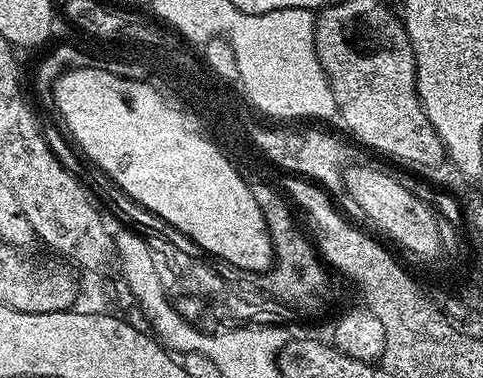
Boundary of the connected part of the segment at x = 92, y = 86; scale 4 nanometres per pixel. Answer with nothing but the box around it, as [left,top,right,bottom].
[52,67,274,271]

